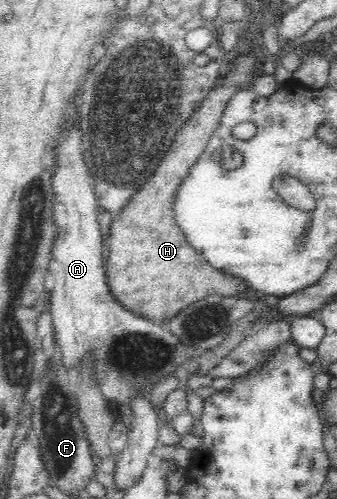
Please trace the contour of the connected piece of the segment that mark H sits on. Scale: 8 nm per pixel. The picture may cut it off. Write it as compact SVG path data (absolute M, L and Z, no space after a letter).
M240 47L228 58L229 64L223 69L218 82L212 86L212 89L206 94L206 97L200 102L196 111L191 113L188 121L182 126L182 129L176 134L175 141L172 142L172 148L169 149L166 156L160 163L157 173L149 180L147 185L142 186L140 192L134 195L129 205L123 210L123 213L112 219L112 229L110 229L107 249L109 251L108 259L105 260L107 270L107 283L112 294L130 310L142 314L146 319L153 321L168 322L172 316L175 316L184 306L190 305L193 301L206 297L212 293L217 295L238 296L246 286L247 282L242 277L237 277L226 270L216 269L202 252L196 251L194 246L186 239L186 234L176 222L176 193L183 185L184 179L188 177L191 170L197 165L200 157L206 152L208 143L218 127L220 119L224 115L226 105L230 99L236 96L242 89L251 89L254 77L259 73L266 71L266 66L259 52L252 49L246 50Z

